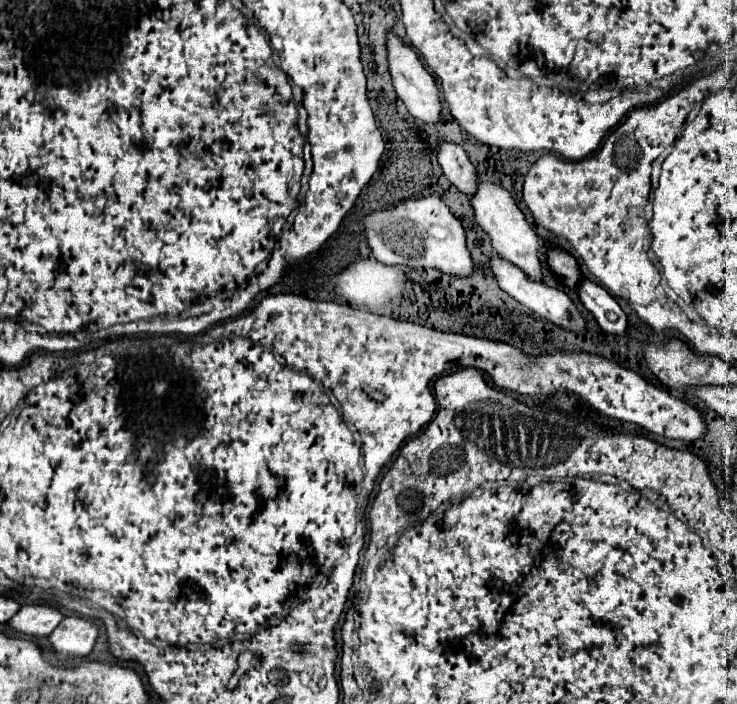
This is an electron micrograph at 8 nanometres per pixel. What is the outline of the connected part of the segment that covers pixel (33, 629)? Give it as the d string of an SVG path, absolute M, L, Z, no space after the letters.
M32 602L20 608L20 612L10 620L10 626L26 636L40 638L40 636L48 636L62 620L64 614L60 612L58 606Z

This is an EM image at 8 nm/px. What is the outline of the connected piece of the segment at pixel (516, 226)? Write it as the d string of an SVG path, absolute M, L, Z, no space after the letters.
M480 182L480 188L476 192L476 196L470 200L472 208L474 208L474 216L476 222L488 232L494 250L506 258L508 262L512 262L514 266L518 266L530 280L534 282L544 282L544 272L542 272L542 262L540 262L540 240L536 236L536 232L532 230L532 226L526 222L522 210L516 206L514 198L510 196L508 190L496 186L496 184L488 184L488 182Z

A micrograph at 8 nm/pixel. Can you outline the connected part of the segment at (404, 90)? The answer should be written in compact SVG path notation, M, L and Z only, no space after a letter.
M392 32L388 34L388 64L390 64L390 74L394 80L394 88L402 102L406 104L408 112L428 124L438 124L442 120L442 92L440 86L436 84L434 76L424 68L424 64L418 60L416 52L410 46L404 46L398 36Z

